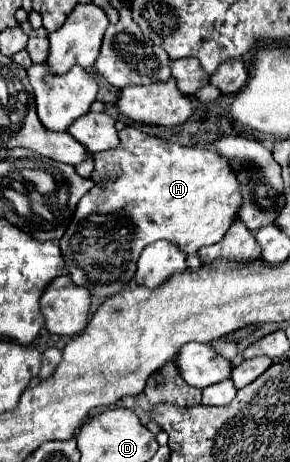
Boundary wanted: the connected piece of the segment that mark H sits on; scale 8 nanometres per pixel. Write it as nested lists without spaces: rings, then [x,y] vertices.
[[[124,127],[118,135],[120,143],[116,149],[92,155],[96,161],[92,171],[96,187],[92,187],[80,199],[74,219],[58,243],[70,279],[80,287],[90,289],[90,293],[96,297],[116,295],[134,277],[136,261],[142,249],[158,239],[176,243],[186,255],[200,251],[200,247],[218,243],[236,219],[238,207],[242,205],[238,179],[234,177],[234,171],[228,167],[226,159],[218,153],[148,137],[136,127]]]

